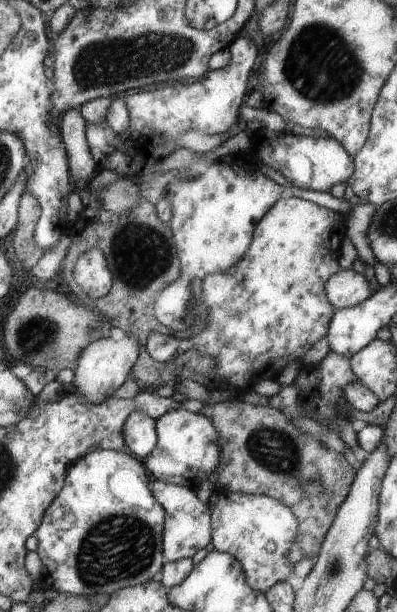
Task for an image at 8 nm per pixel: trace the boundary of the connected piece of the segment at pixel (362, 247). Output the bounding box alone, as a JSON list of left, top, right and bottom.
[347,203,378,268]

